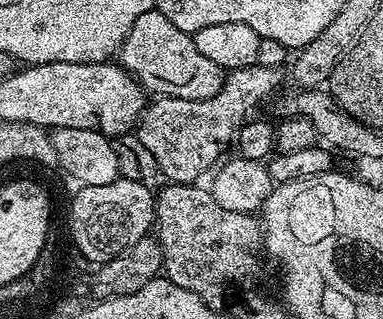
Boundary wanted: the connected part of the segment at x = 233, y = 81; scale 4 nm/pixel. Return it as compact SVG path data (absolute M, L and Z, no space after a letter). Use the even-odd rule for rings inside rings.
M255 63L249 68L232 69L226 75L225 85L219 94L211 98L188 100L162 96L154 99L154 104L152 101L141 113L141 119L135 125L135 135L143 146L147 146L147 150L151 150L151 154L155 154L158 173L175 184L200 181L200 176L205 171L208 173L222 159L220 156L224 154L225 147L228 144L230 147L237 131L252 113L249 111L280 86L281 71L280 67L265 68Z

